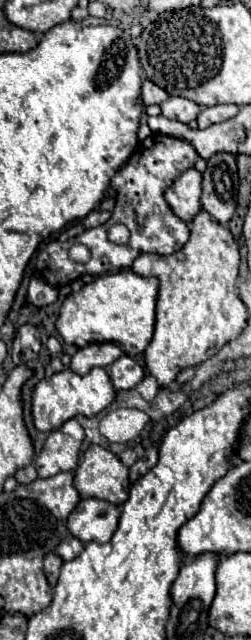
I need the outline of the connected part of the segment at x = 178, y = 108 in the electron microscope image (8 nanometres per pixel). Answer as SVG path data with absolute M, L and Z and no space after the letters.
M168 98L162 106L162 114L170 120L178 120L178 122L192 122L196 120L198 112L200 112L200 106L192 100L186 100L186 98Z

